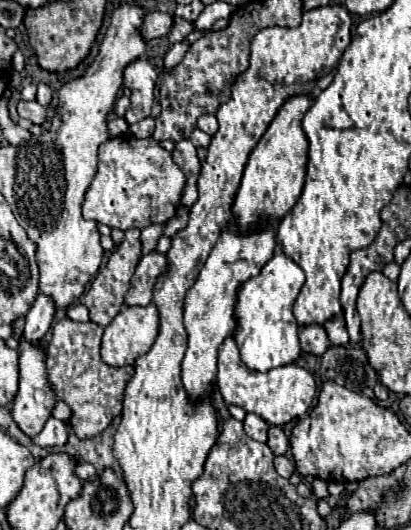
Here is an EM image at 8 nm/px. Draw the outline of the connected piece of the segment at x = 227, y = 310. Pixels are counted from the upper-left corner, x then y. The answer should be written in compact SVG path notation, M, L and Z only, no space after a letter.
M270 224L246 236L234 226L228 226L212 248L206 264L198 274L198 280L186 292L184 326L188 332L188 350L182 360L182 386L192 402L198 402L206 394L214 392L218 346L226 338L234 336L234 330L238 328L238 322L234 318L234 298L238 294L238 286L260 274L262 266L272 258L274 246L274 228Z

